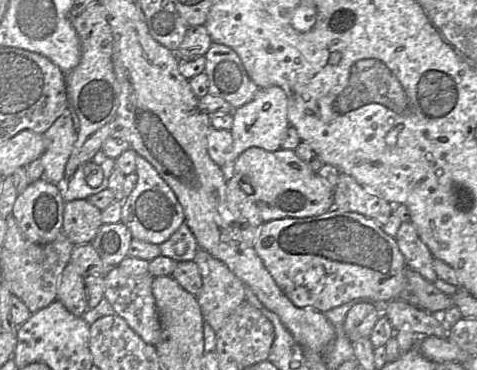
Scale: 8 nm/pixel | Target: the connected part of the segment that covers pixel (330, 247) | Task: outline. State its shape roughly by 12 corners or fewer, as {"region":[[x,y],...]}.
{"region":[[337,207],[263,223],[254,249],[299,308],[399,300],[407,264]]}

